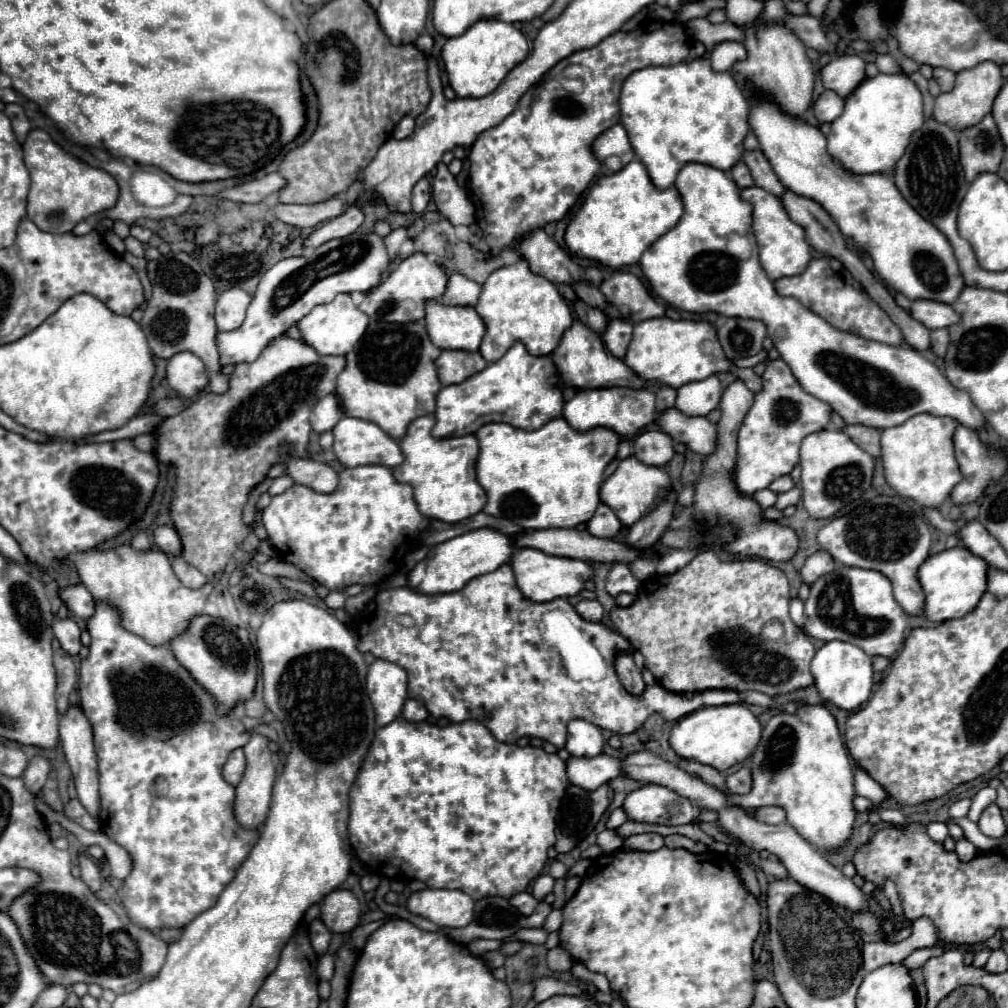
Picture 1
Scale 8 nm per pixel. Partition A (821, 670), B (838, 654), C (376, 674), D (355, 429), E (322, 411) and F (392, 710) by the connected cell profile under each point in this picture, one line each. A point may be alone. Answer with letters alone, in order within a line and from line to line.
A B
C F
D
E

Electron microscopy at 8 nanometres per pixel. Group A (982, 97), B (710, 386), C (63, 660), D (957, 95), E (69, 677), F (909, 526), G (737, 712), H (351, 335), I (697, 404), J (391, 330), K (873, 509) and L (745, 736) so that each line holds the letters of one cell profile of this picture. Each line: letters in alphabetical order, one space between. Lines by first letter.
A D
B I
C E
F K
G L
H
J

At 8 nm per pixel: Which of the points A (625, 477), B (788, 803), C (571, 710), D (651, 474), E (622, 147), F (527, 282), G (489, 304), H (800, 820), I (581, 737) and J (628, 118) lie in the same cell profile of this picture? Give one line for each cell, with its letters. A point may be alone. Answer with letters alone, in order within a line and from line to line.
A D
B H
C
E
F G
I
J

